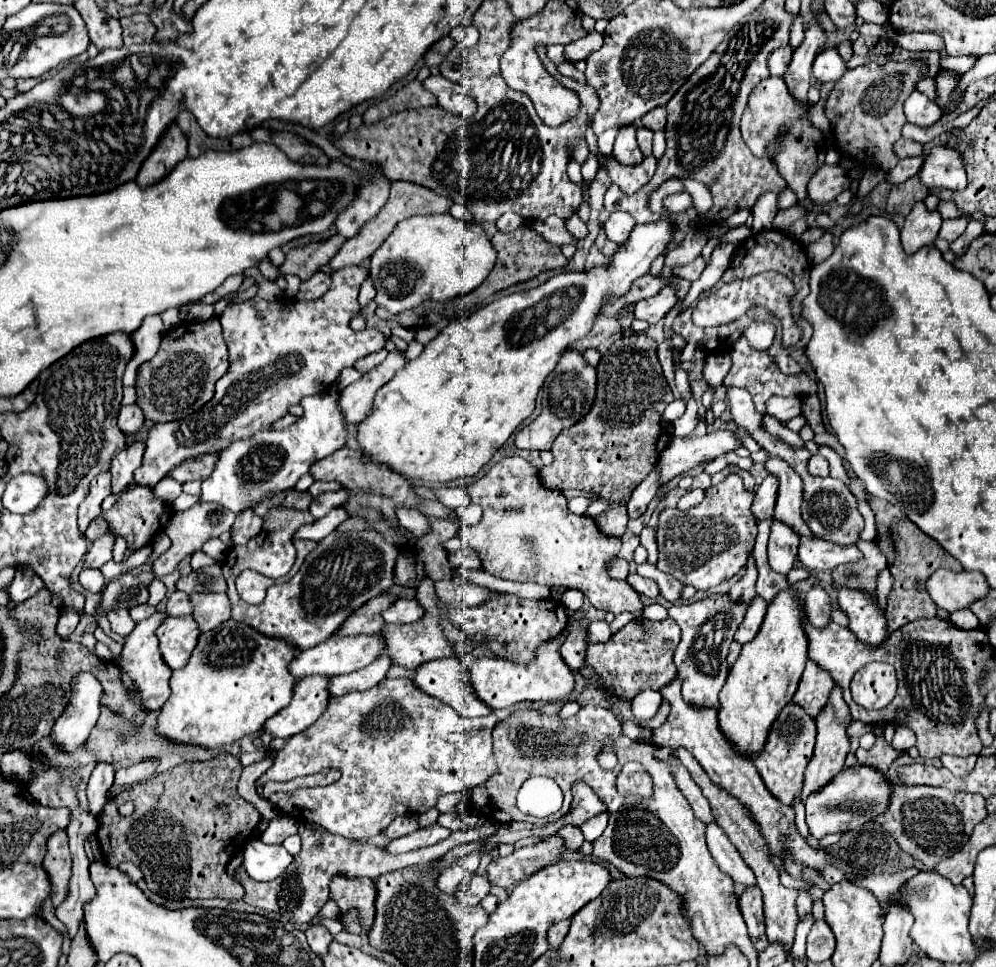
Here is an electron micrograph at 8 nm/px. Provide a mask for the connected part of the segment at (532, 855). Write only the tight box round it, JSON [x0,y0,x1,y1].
[487,835,565,889]

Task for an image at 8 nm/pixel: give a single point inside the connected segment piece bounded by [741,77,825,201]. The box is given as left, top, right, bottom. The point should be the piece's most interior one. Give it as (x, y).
(770, 106)

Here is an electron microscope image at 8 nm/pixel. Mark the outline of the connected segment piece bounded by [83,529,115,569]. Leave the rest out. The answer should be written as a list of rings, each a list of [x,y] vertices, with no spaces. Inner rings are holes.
[[[109,529],[105,535],[101,535],[101,539],[95,539],[89,553],[85,555],[85,563],[83,567],[95,567],[99,569],[103,563],[107,563],[109,559],[113,559],[113,543],[115,543],[115,535]]]

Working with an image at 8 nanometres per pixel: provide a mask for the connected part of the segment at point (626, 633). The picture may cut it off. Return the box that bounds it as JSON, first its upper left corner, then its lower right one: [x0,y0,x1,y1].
[587,619,681,701]

